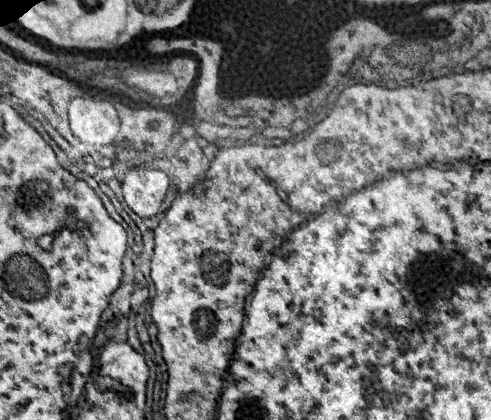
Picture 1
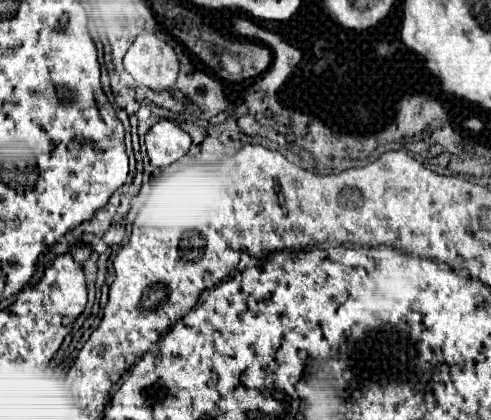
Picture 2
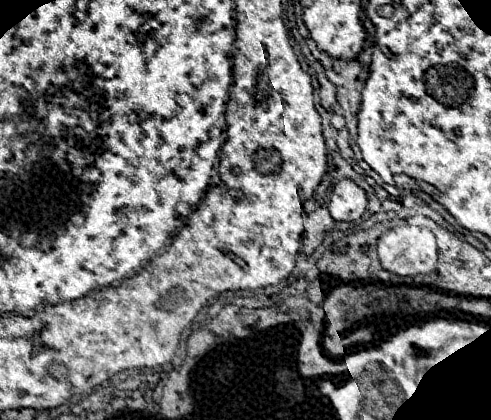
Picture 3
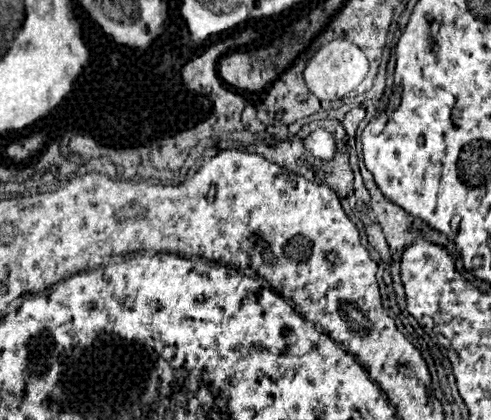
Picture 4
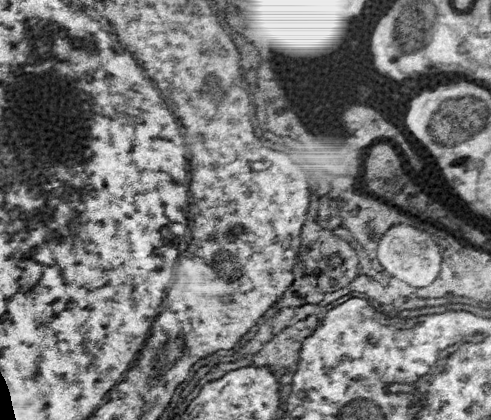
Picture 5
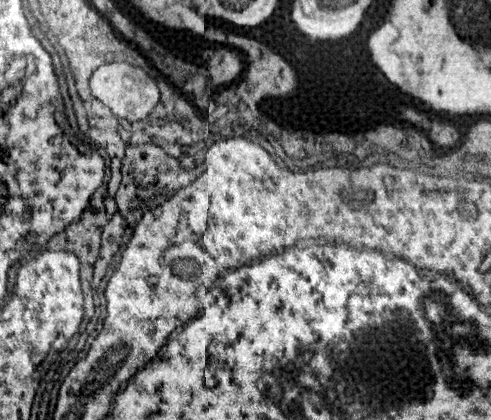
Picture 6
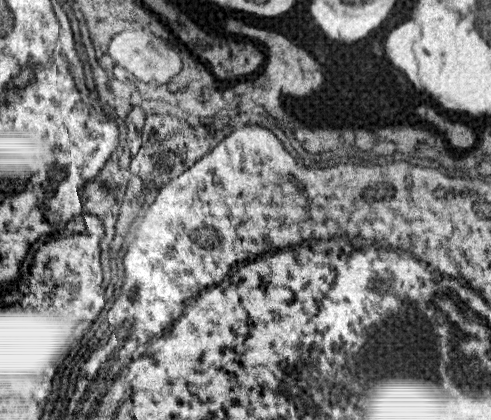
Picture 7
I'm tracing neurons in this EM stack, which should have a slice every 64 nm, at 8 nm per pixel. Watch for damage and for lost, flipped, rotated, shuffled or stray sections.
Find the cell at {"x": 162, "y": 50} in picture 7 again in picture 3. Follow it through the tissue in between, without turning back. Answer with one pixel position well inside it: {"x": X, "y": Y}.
{"x": 406, "y": 250}

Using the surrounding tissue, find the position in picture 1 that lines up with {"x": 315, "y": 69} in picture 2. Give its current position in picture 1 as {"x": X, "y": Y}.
{"x": 241, "y": 53}

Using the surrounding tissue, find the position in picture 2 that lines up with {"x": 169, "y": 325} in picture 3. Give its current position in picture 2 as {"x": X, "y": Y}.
{"x": 373, "y": 181}

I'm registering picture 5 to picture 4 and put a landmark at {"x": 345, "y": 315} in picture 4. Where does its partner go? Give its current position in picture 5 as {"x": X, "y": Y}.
{"x": 177, "y": 332}

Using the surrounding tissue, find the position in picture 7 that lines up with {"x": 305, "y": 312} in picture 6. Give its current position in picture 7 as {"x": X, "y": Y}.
{"x": 317, "y": 305}

